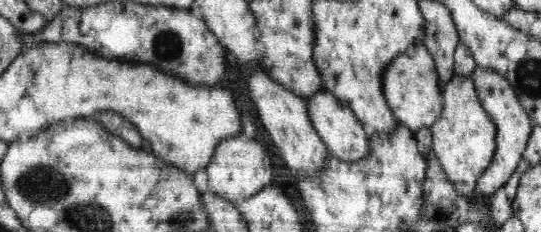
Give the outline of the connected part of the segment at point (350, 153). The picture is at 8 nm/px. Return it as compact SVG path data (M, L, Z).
M325 90L314 93L305 100L307 110L309 110L309 120L311 120L313 128L319 133L319 138L329 148L330 156L346 162L354 162L369 155L369 151L371 151L369 150L369 135L365 132L355 113L349 109L349 106L344 105L341 100Z

